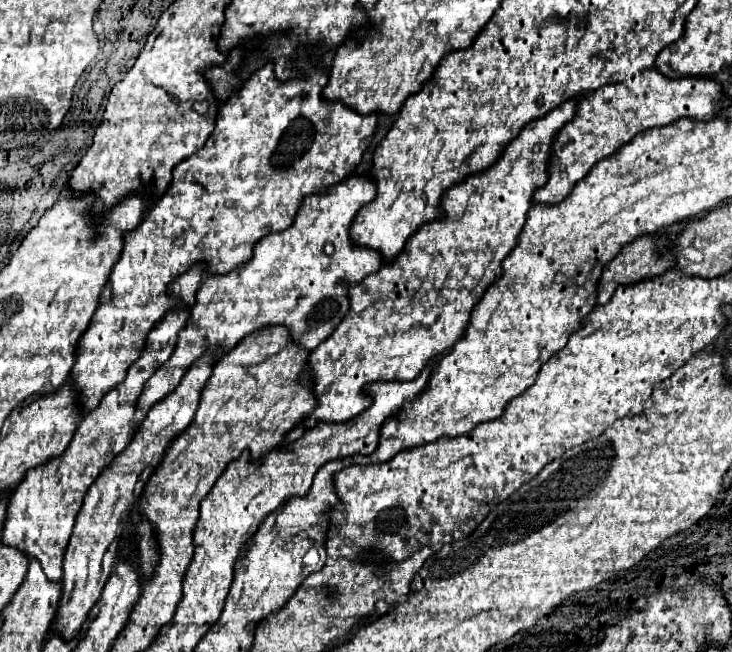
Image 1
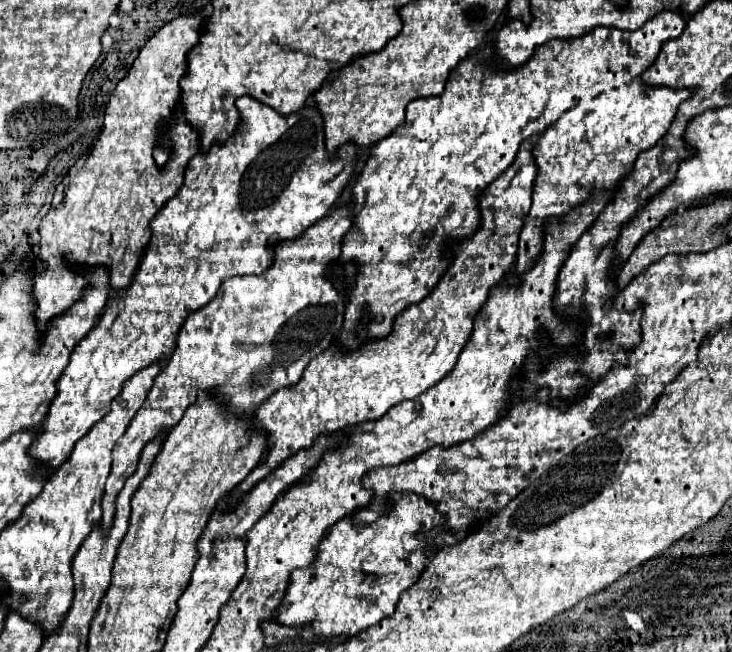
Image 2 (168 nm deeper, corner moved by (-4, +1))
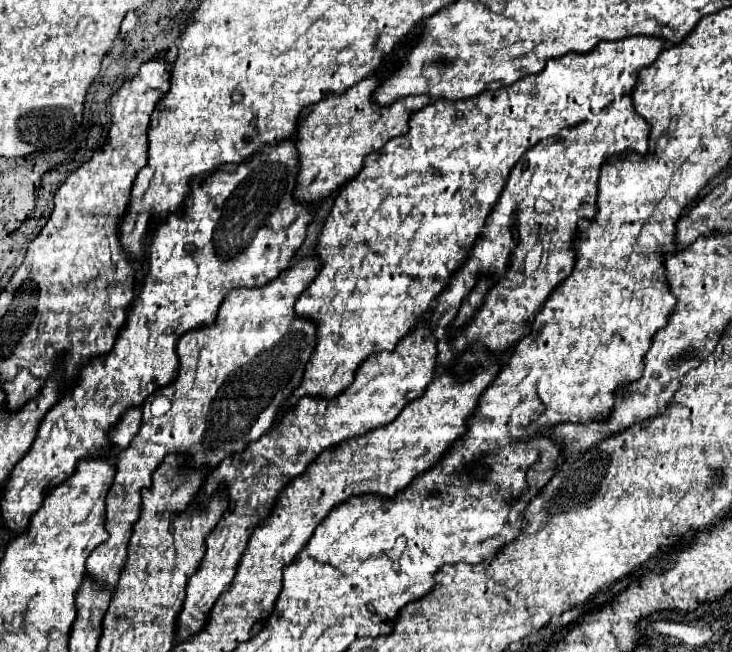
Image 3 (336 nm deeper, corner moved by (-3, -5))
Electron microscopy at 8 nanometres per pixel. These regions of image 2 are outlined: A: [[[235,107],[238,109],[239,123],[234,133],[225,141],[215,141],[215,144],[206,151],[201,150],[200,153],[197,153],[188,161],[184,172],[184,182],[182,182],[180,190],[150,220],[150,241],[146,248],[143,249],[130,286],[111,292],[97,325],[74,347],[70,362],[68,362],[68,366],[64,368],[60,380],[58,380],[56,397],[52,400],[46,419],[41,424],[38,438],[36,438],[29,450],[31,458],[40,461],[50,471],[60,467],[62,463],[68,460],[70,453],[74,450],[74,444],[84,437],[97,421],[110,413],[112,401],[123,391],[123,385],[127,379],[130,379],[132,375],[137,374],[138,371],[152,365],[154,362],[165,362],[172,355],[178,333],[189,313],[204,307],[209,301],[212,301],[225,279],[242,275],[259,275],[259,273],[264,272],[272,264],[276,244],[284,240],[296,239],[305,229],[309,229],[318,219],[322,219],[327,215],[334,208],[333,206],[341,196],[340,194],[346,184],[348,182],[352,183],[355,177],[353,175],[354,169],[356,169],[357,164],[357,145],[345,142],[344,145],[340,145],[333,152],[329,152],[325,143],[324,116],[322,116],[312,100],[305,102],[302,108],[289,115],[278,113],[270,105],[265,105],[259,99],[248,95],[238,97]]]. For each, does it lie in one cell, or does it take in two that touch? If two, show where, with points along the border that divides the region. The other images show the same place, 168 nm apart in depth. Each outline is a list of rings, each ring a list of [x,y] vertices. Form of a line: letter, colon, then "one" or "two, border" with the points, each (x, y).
A: one

